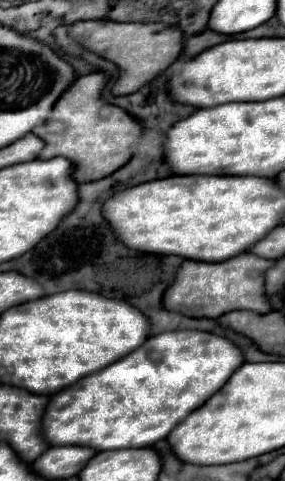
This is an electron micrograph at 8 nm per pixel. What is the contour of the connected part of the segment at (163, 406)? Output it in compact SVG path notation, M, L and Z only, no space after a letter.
M171 331L149 337L141 349L129 353L129 357L121 357L109 365L109 369L101 369L101 373L91 373L77 381L77 385L69 385L69 389L61 389L61 393L53 393L49 397L49 405L45 407L45 417L41 417L41 433L45 433L45 441L51 447L57 445L79 445L91 447L95 451L109 449L137 449L151 447L157 441L165 439L171 429L183 421L193 409L201 407L225 381L231 373L243 365L243 355L237 345L229 339L205 333L205 331Z

